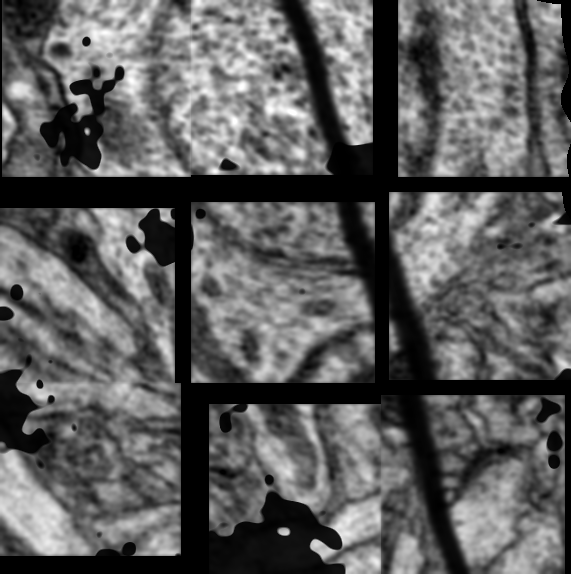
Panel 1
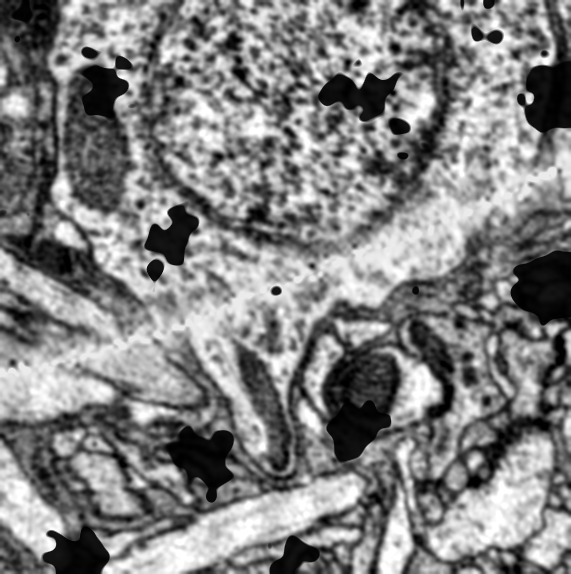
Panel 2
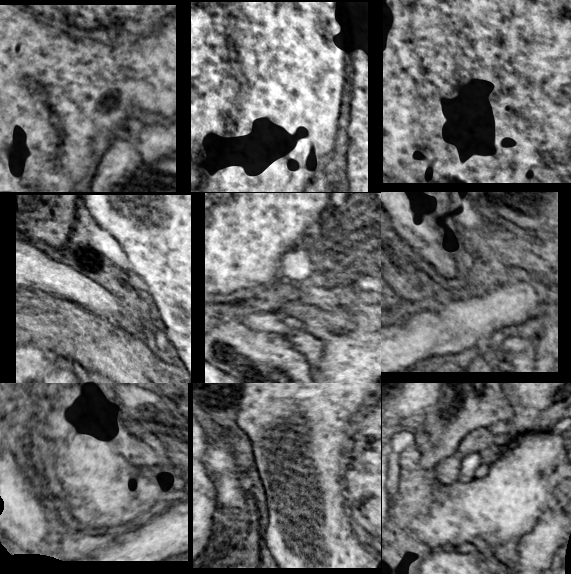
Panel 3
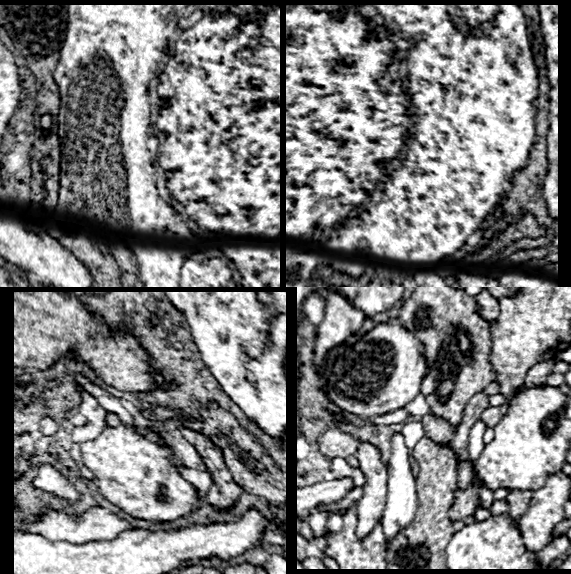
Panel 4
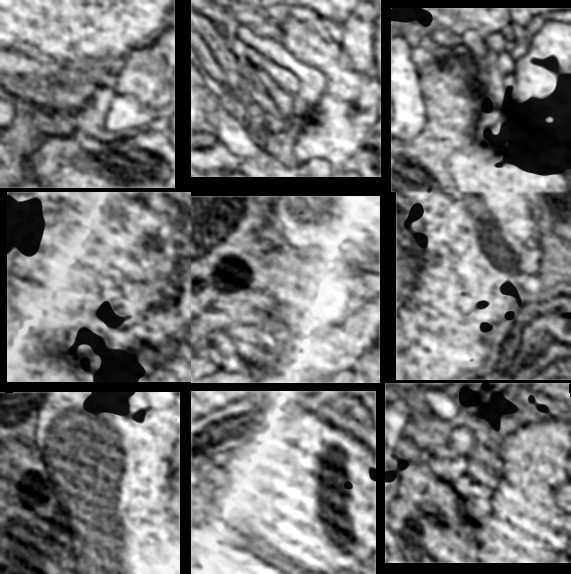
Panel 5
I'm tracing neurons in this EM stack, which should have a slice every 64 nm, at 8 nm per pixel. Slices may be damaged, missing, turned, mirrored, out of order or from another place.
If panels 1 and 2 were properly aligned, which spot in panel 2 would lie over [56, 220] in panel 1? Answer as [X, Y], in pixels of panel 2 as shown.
[35, 233]

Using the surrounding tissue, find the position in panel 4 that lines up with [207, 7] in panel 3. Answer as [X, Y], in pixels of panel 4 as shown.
[385, 41]

